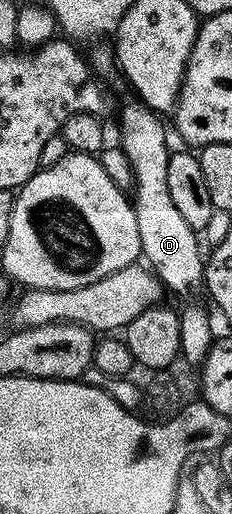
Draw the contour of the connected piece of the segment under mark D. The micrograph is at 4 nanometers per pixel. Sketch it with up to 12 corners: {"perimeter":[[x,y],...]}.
{"perimeter":[[138,99],[119,113],[139,252],[175,293],[205,257],[169,199],[167,133]]}

